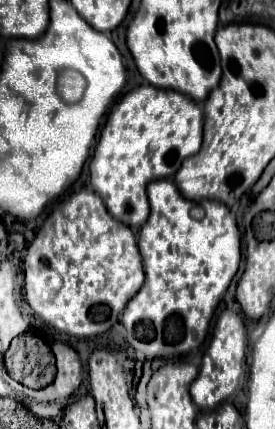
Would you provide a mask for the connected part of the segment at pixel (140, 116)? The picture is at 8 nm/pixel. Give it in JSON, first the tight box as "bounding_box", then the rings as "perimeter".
{"bounding_box":[90,85,204,231],"perimeter":[[[154,85],[132,89],[112,107],[90,161],[90,183],[114,219],[128,225],[132,231],[138,231],[144,225],[150,213],[146,185],[156,179],[174,179],[182,161],[198,153],[202,143],[202,121],[204,113],[196,101],[172,89],[156,89]]]}

